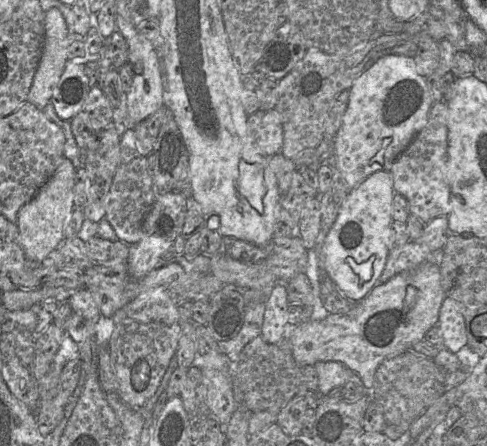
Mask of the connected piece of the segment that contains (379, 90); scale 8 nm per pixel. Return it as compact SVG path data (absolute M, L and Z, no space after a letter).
M397 54L382 56L354 81L341 126L334 137L333 168L342 174L349 190L376 171L390 170L397 157L427 124L433 104L426 79L418 72L412 57Z

